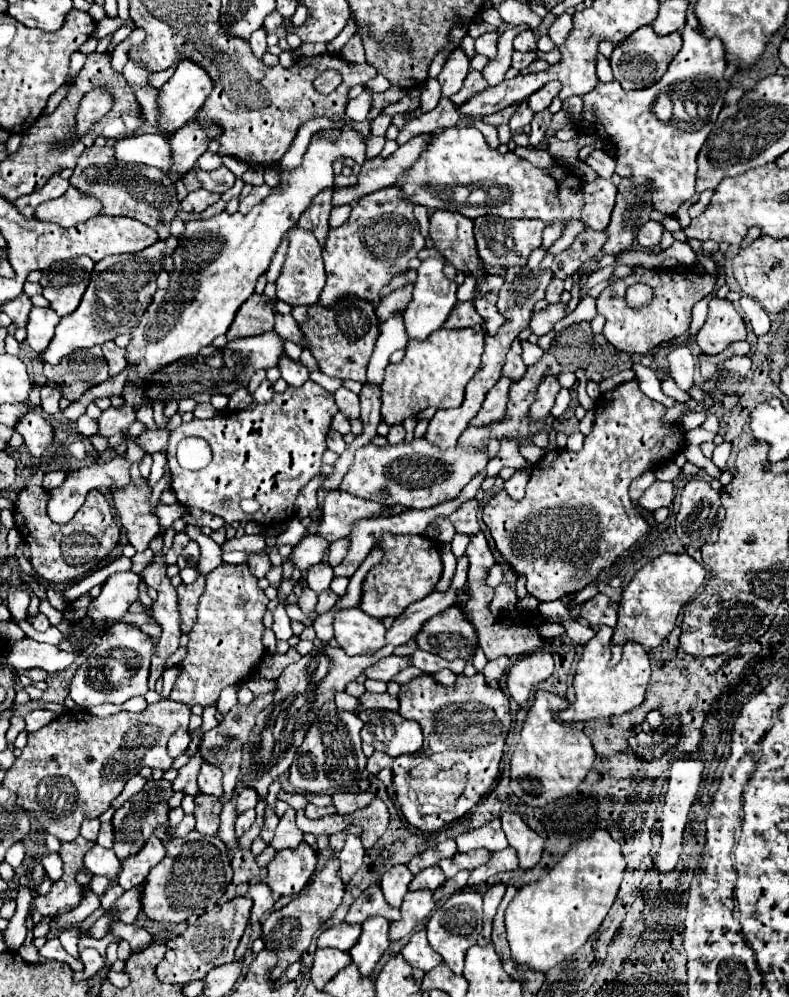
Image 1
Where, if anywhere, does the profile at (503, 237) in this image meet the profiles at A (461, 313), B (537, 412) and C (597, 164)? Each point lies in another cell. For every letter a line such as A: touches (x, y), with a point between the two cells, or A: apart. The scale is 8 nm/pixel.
A: apart
B: apart
C: apart

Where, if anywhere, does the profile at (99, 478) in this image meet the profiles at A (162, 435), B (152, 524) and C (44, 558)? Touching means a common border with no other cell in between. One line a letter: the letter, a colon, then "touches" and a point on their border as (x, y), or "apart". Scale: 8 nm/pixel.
A: touches (140, 445)
B: touches (119, 487)
C: touches (74, 512)

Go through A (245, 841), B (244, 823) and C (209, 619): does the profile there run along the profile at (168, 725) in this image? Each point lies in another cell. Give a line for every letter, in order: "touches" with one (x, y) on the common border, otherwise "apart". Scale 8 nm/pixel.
A: apart
B: apart
C: touches (179, 702)

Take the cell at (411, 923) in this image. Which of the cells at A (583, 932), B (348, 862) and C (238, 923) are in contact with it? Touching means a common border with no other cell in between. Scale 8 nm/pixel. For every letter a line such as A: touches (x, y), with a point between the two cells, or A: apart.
A: apart
B: apart
C: apart

